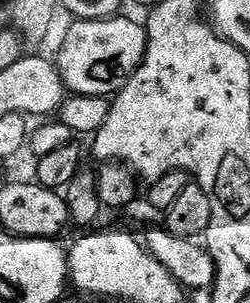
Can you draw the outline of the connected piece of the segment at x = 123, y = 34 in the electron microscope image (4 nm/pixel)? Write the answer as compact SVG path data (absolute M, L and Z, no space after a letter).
M124 18L76 19L66 39L58 45L60 52L54 55L54 62L65 88L72 95L115 96L138 65L142 65L148 44L145 24Z

